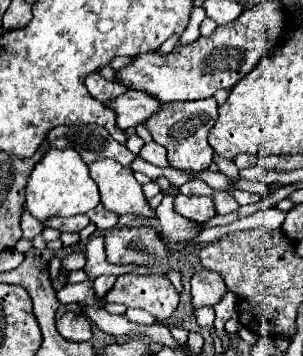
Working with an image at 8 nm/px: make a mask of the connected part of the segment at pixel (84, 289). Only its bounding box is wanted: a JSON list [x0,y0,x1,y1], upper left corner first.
[56,281,104,309]

